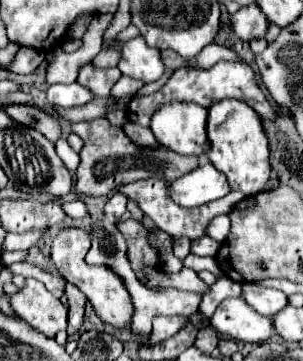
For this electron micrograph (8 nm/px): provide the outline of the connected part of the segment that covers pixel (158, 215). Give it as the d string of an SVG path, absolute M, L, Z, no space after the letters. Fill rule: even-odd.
M149 178L149 180L139 180L139 182L133 182L133 184L125 184L119 188L121 194L125 194L129 200L135 200L139 204L139 208L161 228L165 230L167 234L171 236L189 236L189 238L199 238L205 234L205 228L207 224L219 216L219 214L227 214L231 210L231 206L235 206L241 198L245 198L243 194L239 192L229 192L225 198L219 198L215 202L209 202L209 204L203 204L203 206L195 206L195 208L185 208L185 206L179 206L177 202L173 202L173 198L169 196L169 182L165 180L159 180L159 178Z

